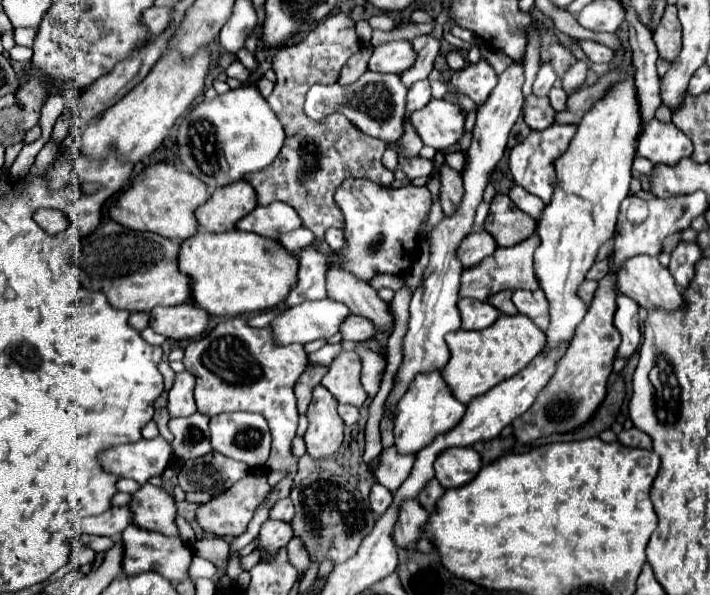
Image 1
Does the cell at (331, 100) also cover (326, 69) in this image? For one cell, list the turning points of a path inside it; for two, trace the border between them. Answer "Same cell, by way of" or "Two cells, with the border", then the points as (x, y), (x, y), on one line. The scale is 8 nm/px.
Two cells, with the border (339, 79), (336, 80), (336, 83), (331, 84), (315, 83), (309, 89), (309, 91), (307, 91), (306, 101), (304, 102), (304, 105)

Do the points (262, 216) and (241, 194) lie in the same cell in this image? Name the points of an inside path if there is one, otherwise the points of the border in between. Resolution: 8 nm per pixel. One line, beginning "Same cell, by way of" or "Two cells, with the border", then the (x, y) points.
Two cells, with the border (236, 228), (237, 223), (241, 219), (243, 219), (243, 217), (249, 215), (251, 211), (254, 211), (255, 207), (258, 206)

